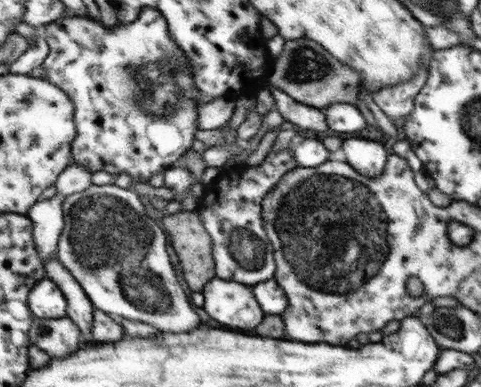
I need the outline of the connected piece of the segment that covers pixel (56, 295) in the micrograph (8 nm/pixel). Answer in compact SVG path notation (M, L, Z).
M43 278L32 286L27 296L29 310L35 317L55 319L65 317L67 299L52 280Z

